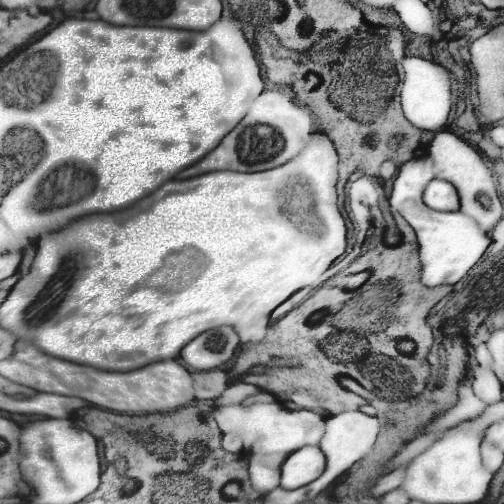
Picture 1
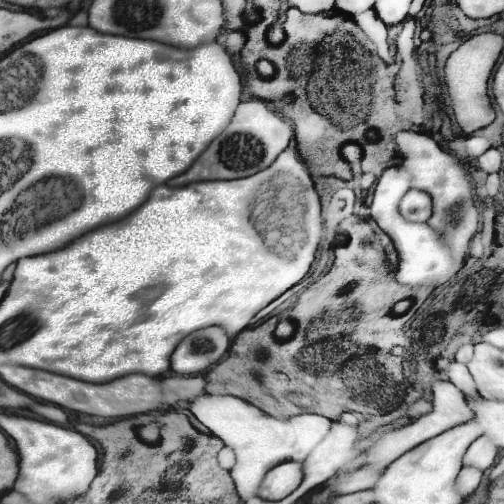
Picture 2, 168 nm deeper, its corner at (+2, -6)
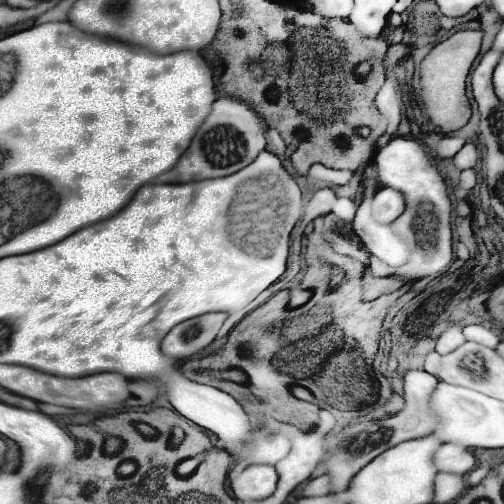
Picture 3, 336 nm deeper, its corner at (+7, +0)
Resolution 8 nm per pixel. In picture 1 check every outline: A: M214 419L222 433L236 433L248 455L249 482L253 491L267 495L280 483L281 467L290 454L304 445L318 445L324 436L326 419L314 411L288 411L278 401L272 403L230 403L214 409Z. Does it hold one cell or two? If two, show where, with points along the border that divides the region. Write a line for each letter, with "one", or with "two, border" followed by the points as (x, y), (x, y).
A: one

